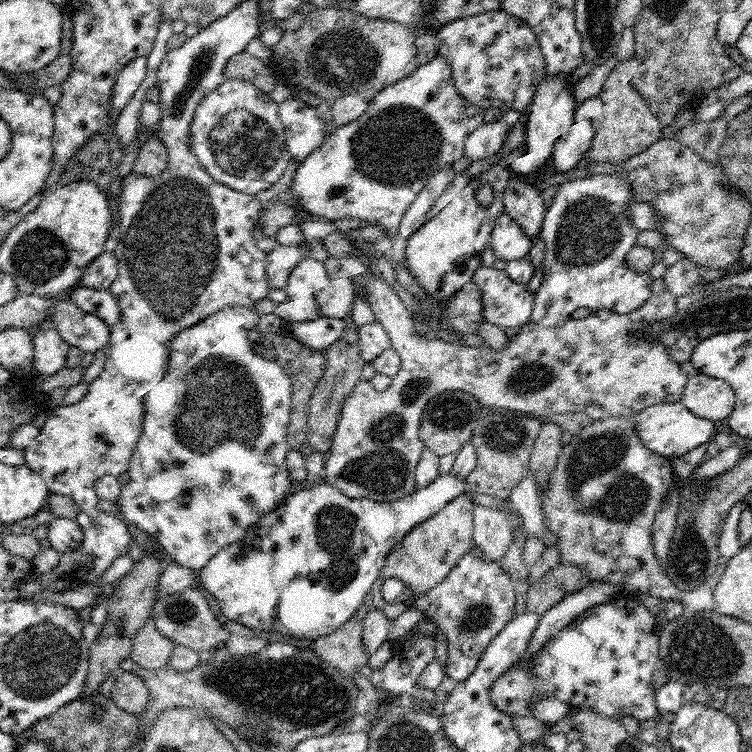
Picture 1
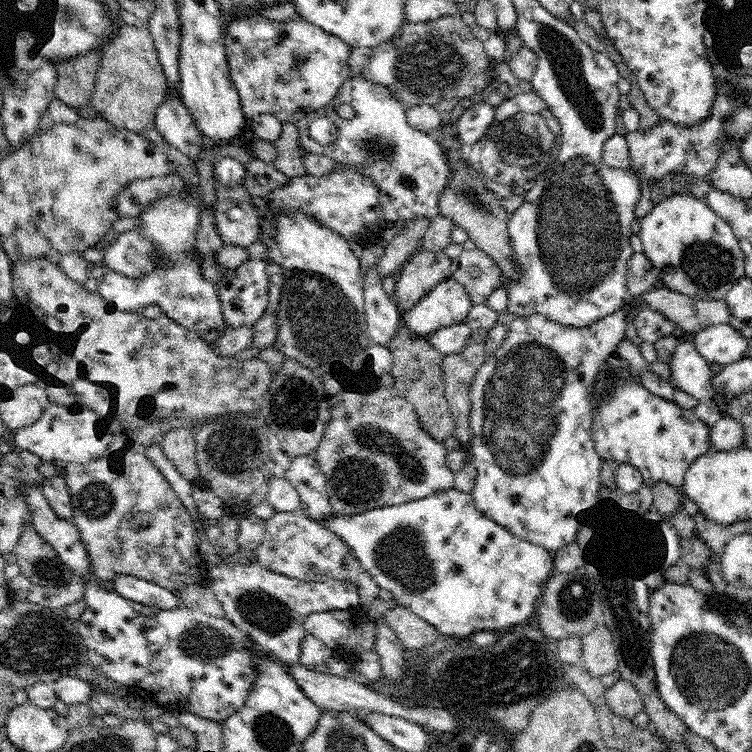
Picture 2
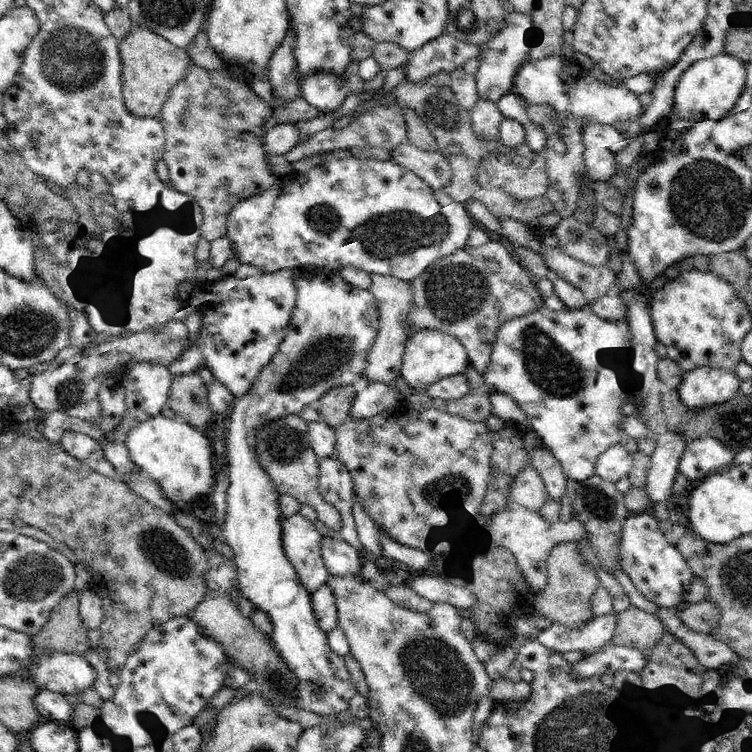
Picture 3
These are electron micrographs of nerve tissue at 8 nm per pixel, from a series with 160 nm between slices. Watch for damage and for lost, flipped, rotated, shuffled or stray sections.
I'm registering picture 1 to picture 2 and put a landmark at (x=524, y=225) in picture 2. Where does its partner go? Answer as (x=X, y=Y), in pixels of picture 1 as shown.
(x=230, y=220)

